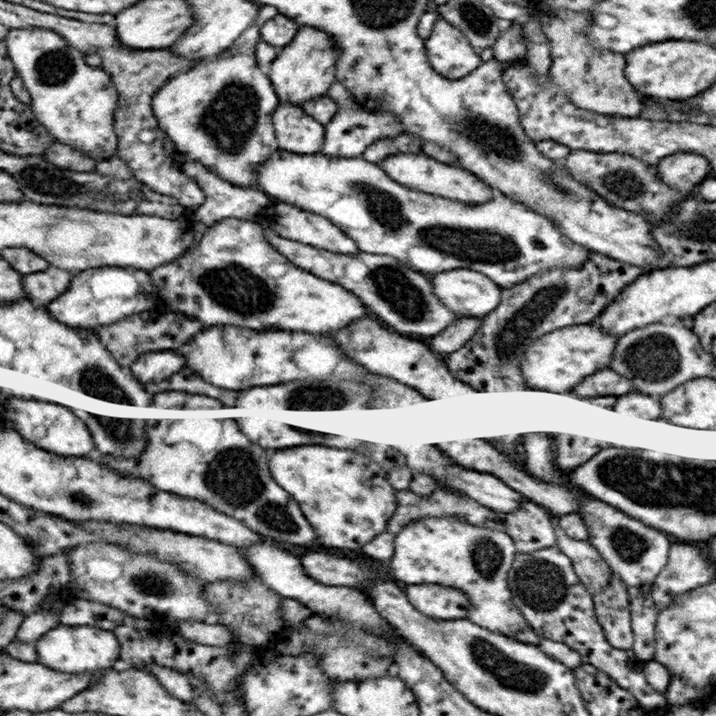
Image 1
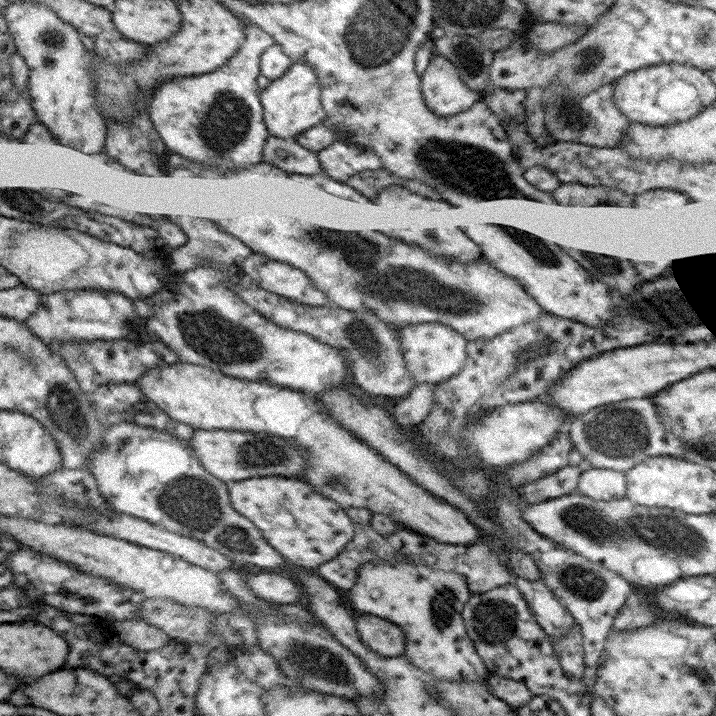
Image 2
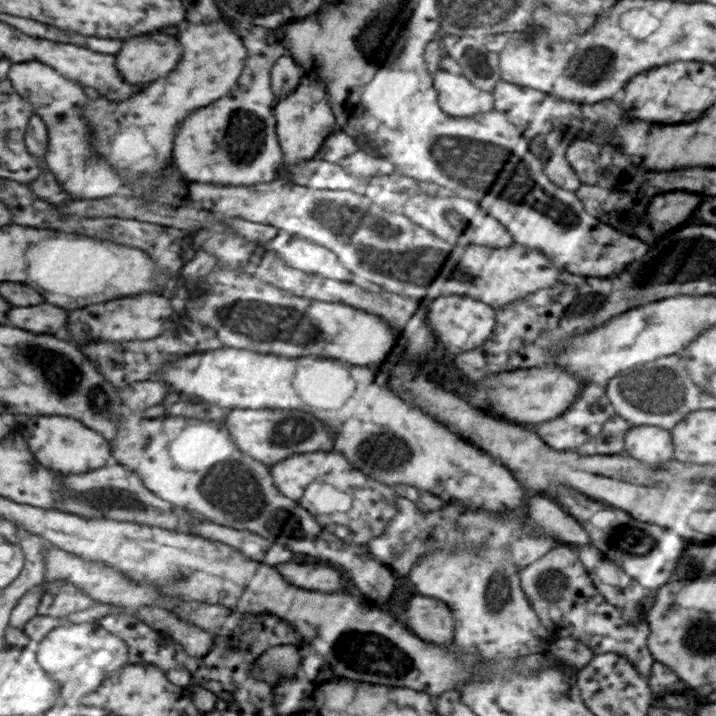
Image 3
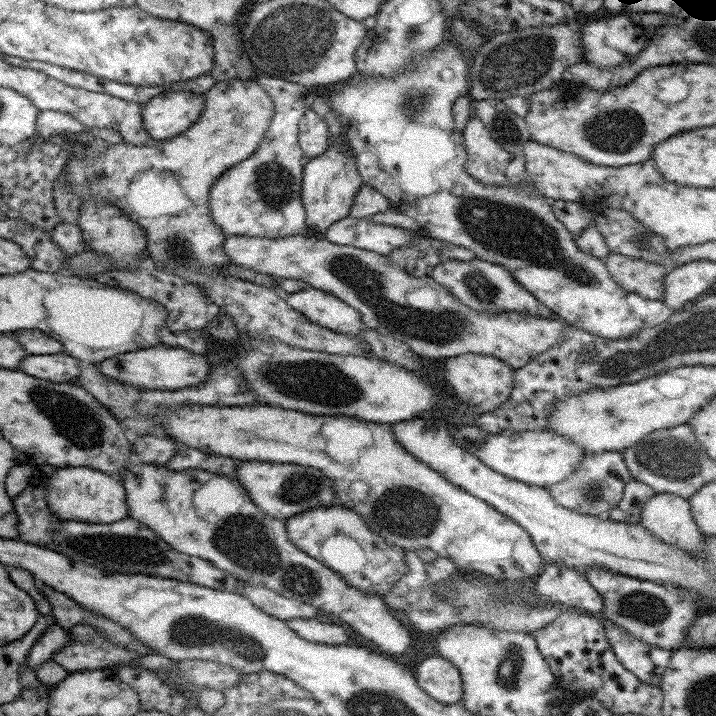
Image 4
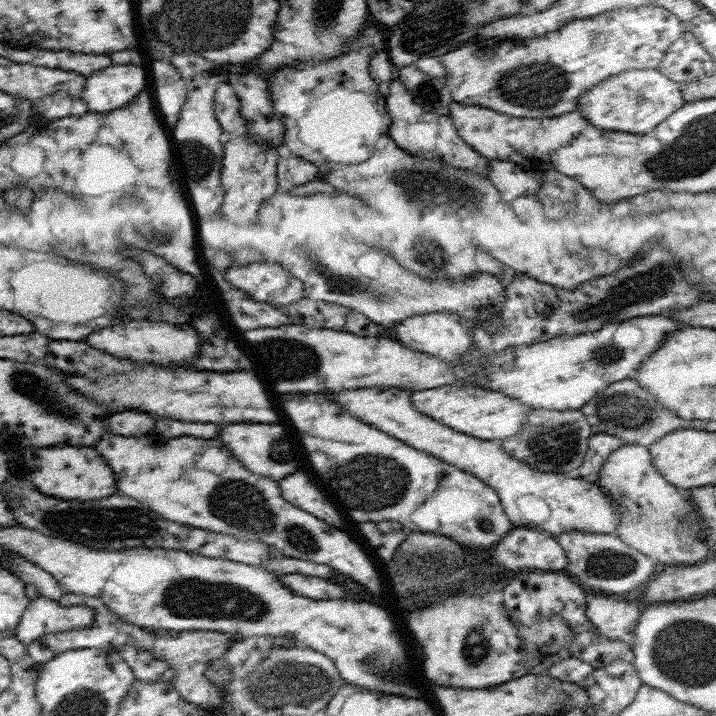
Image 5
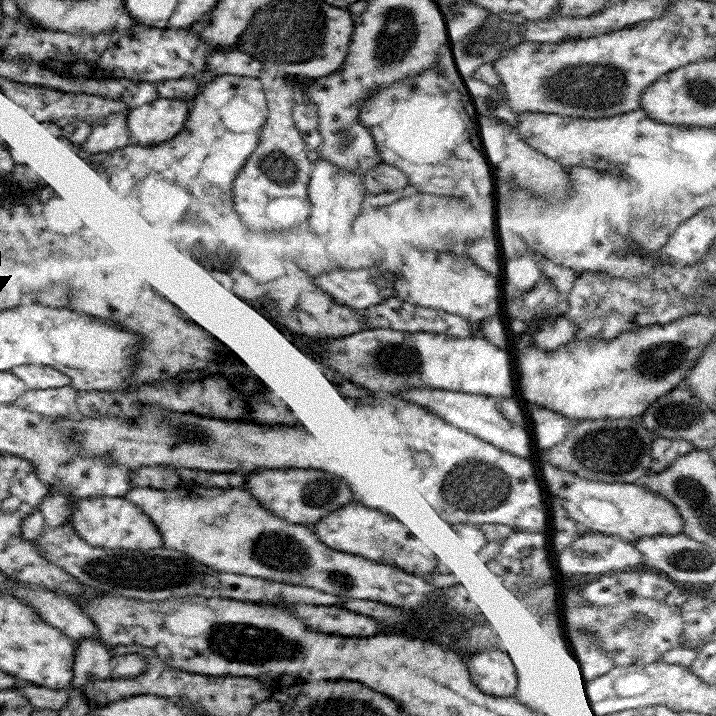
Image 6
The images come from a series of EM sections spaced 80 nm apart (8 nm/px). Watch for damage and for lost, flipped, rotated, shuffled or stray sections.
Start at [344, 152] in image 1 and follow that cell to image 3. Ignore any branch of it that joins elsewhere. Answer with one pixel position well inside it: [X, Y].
[368, 167]

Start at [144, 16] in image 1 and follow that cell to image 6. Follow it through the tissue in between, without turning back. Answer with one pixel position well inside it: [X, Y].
[149, 125]

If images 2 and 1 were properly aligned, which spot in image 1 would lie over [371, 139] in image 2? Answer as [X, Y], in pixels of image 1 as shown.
[381, 107]

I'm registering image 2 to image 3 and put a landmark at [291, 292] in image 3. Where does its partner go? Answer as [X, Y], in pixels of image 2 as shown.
[258, 315]

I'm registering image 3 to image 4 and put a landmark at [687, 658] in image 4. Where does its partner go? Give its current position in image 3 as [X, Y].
[671, 591]

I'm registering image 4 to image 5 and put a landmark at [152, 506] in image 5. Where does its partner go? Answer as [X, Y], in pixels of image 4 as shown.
[159, 536]

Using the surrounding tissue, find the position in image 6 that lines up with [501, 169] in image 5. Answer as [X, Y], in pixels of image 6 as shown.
[567, 172]

